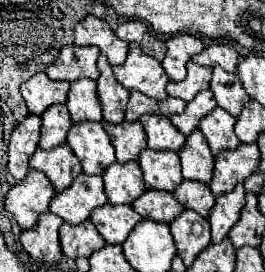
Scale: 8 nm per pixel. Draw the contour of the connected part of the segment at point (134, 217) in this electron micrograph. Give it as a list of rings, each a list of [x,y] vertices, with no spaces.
[[[106,203],[102,209],[92,211],[90,221],[98,229],[98,233],[106,239],[106,243],[122,245],[130,231],[142,221],[142,217],[130,205]]]

